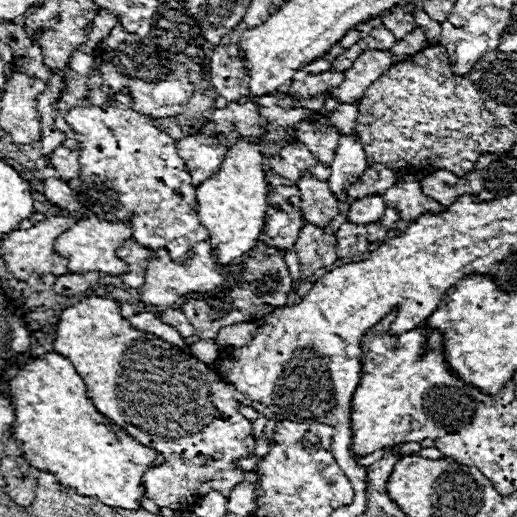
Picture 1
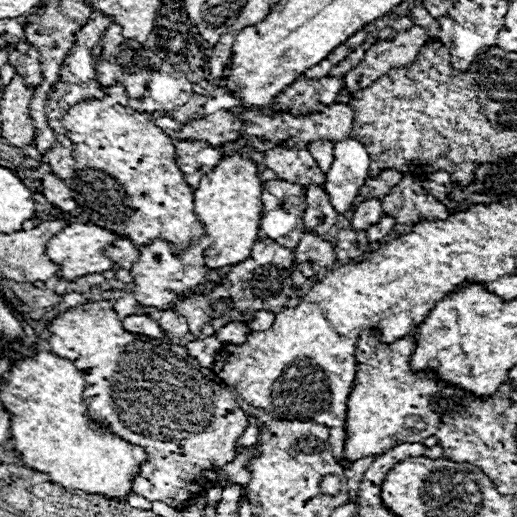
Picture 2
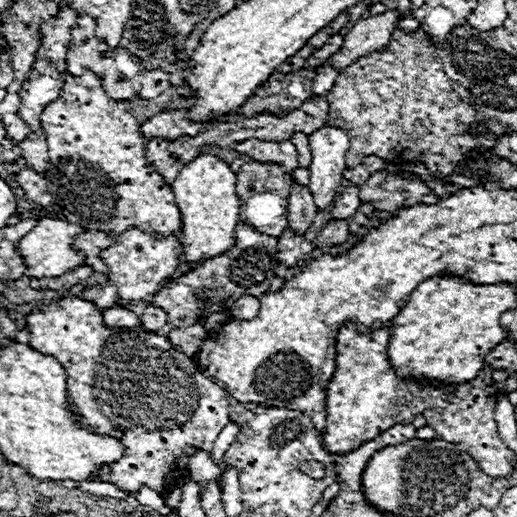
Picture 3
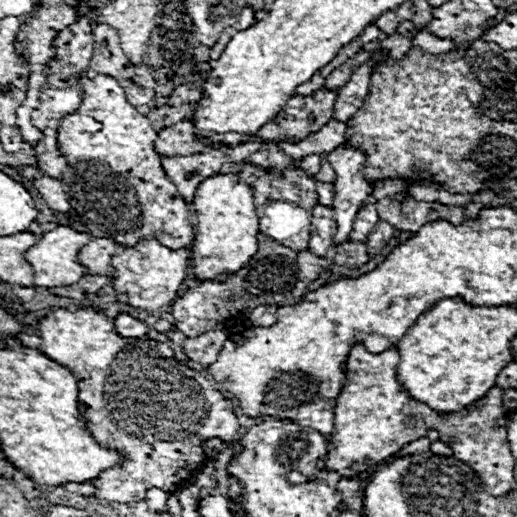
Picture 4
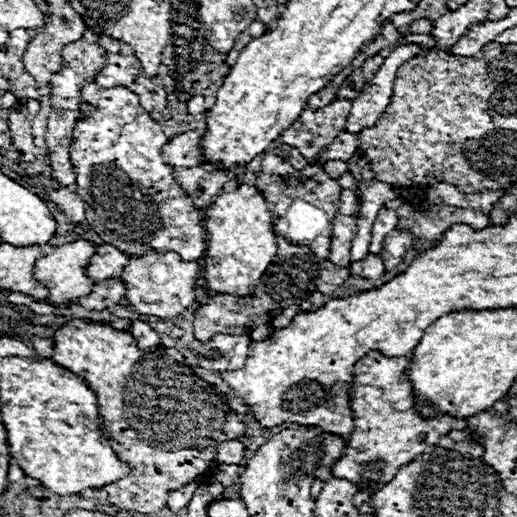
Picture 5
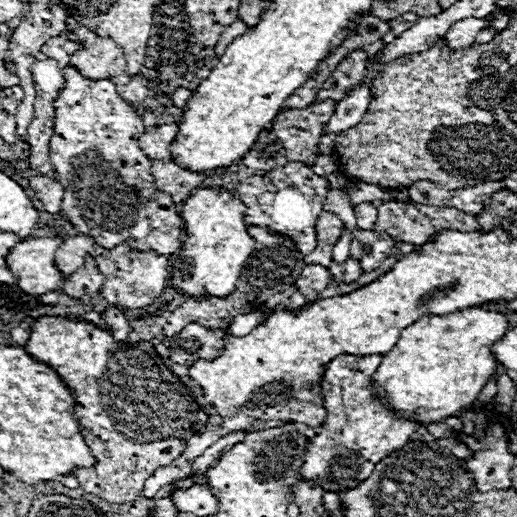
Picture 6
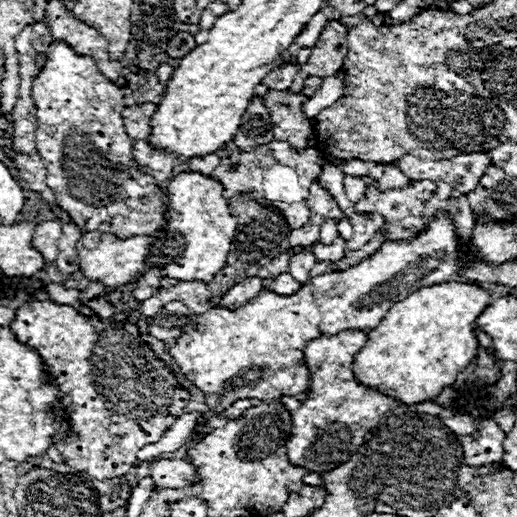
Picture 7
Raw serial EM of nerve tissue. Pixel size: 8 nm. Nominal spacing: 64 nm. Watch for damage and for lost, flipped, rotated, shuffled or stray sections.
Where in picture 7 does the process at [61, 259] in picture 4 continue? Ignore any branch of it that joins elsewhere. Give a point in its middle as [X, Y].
[13, 257]

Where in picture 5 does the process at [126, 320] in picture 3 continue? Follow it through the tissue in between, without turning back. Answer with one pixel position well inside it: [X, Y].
[146, 338]

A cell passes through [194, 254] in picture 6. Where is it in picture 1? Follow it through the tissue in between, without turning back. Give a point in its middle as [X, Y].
[233, 204]

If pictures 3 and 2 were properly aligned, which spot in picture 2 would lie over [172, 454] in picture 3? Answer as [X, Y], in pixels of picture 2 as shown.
[184, 464]

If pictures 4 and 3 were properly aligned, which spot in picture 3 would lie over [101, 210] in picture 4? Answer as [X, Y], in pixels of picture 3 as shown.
[81, 203]

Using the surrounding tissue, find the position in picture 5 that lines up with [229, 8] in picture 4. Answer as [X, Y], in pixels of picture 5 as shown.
[243, 15]

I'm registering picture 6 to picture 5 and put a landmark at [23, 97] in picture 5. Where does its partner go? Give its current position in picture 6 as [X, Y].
[7, 86]

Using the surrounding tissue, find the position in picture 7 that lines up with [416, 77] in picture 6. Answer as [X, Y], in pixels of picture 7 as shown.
[400, 50]

